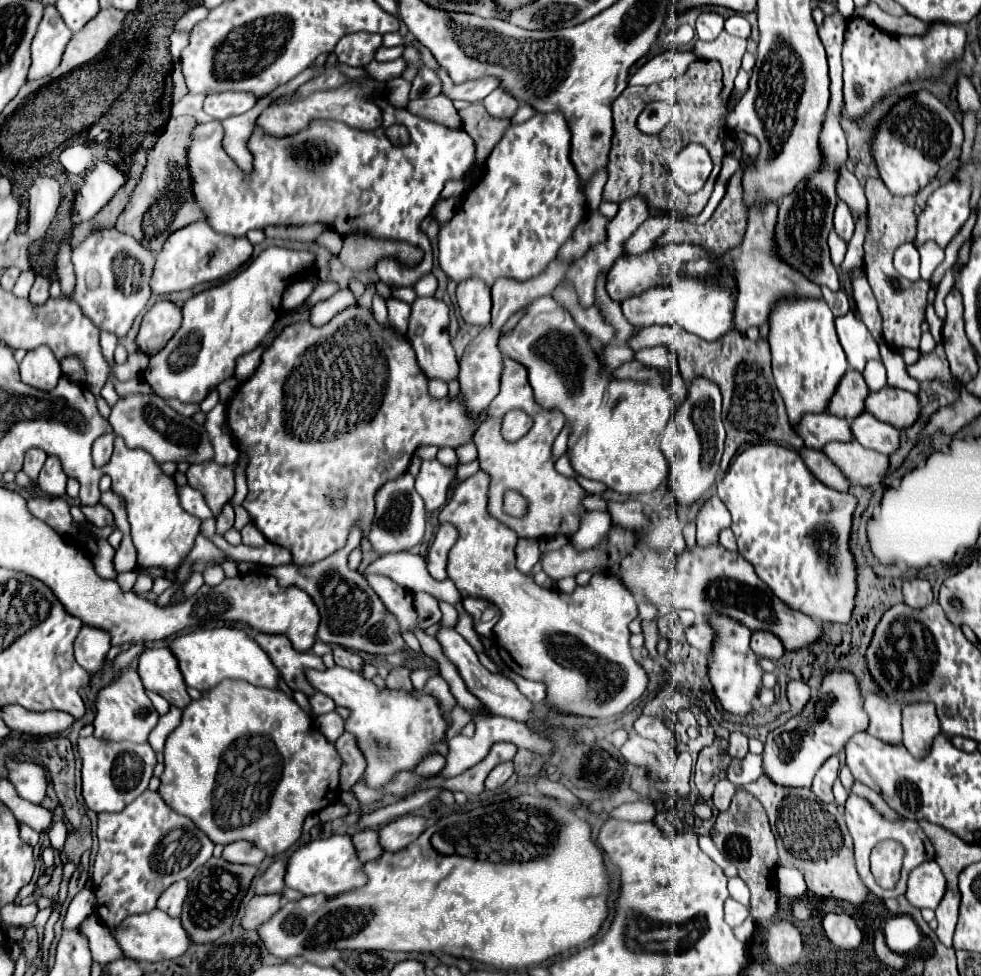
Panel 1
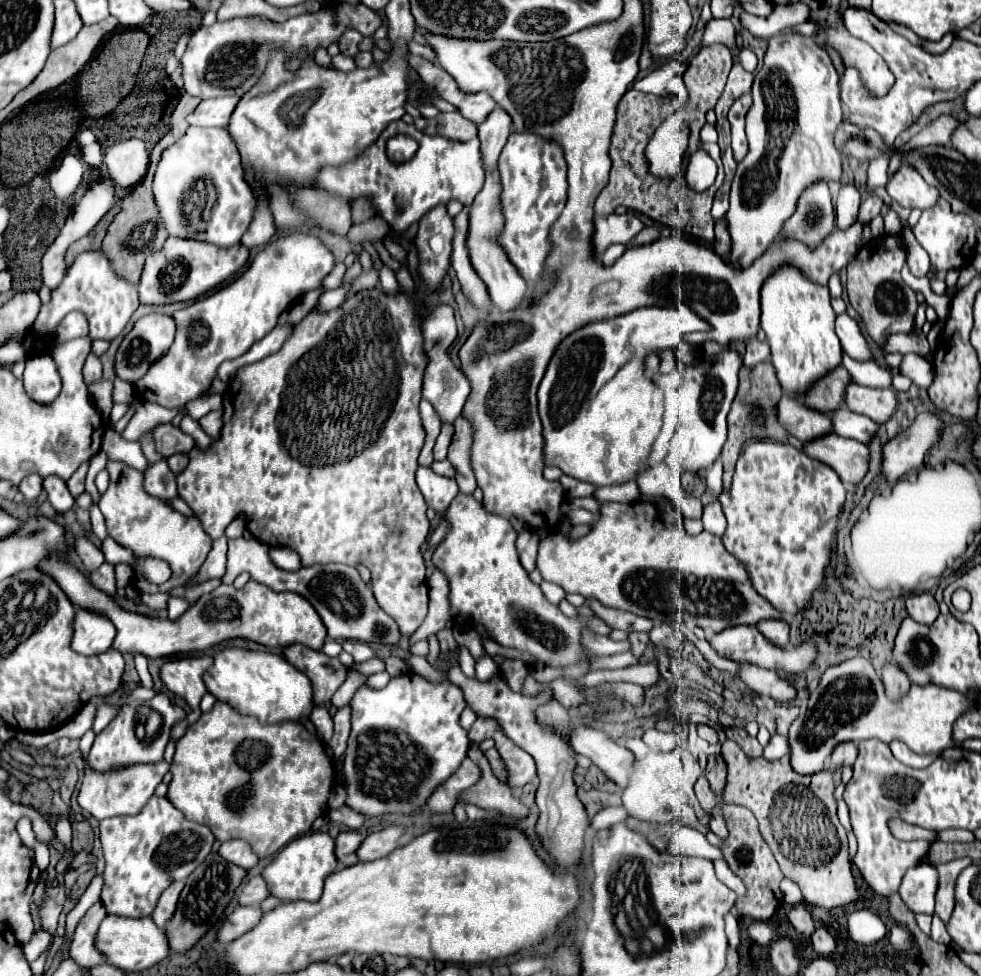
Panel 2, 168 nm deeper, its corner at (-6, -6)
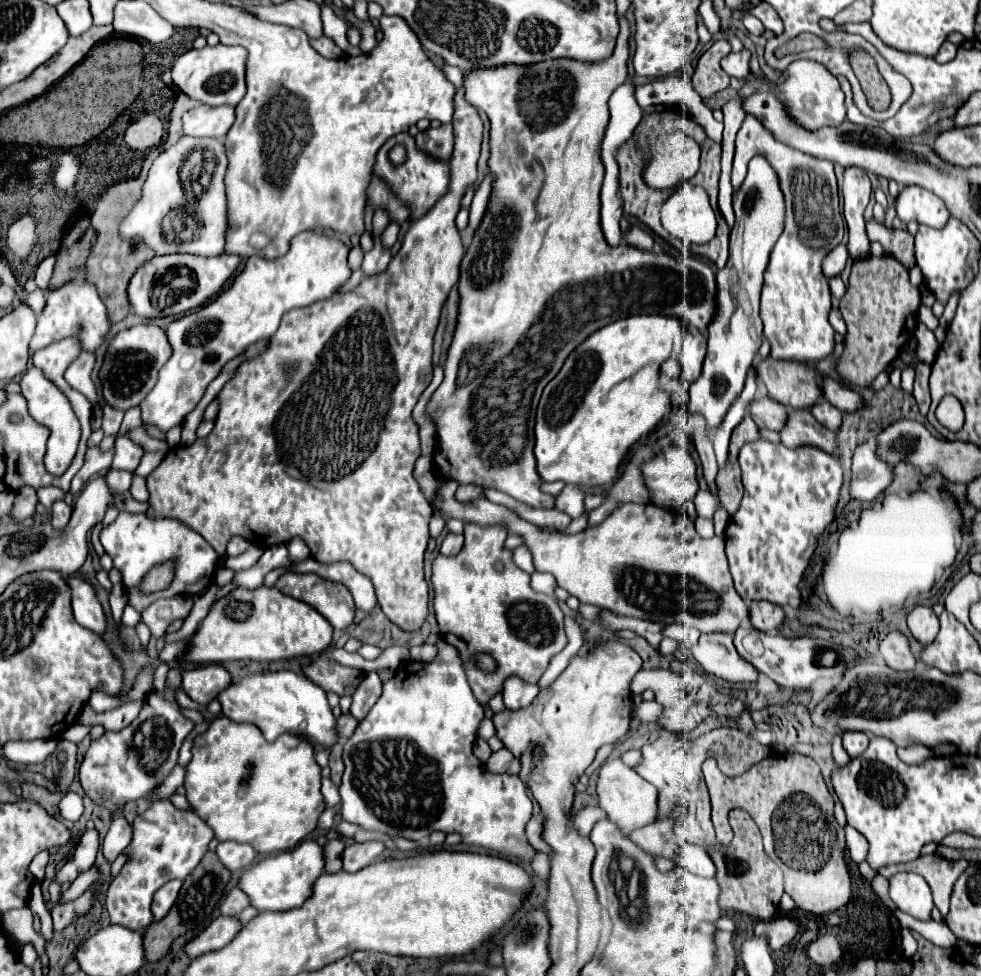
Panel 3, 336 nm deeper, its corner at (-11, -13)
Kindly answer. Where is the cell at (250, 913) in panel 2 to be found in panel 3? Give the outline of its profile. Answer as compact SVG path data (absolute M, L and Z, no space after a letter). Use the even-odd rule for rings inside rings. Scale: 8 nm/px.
M220 915L216 921L212 921L196 939L192 939L184 951L194 959L194 957L200 957L204 953L210 953L210 951L218 951L222 947L226 947L234 937L236 933L240 933L242 929L242 921L236 919L236 917L224 917Z

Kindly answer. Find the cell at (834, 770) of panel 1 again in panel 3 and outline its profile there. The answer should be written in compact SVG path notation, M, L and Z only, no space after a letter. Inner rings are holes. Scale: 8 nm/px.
M844 733L842 745L844 745L846 753L848 753L852 759L856 759L856 757L860 757L860 755L864 753L864 749L868 747L868 735L864 735L864 733Z

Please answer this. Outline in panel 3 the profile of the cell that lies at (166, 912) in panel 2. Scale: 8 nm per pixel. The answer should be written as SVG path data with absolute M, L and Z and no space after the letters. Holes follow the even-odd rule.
M168 881L166 885L162 885L158 891L156 891L156 897L154 897L154 903L152 903L152 913L154 913L154 919L160 921L168 915L168 911L172 909L176 897L178 897L178 891L182 887L182 881Z

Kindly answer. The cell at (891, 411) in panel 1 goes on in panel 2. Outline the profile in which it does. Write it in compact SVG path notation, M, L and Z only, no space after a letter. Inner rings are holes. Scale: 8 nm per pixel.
M849 382L845 390L845 406L851 412L869 416L873 422L881 424L893 416L897 398L893 388L869 388L857 382Z

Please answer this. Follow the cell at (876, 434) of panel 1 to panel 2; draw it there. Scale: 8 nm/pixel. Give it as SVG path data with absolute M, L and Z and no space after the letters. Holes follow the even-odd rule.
M839 406L837 410L833 410L829 414L833 426L835 426L835 434L841 434L845 438L853 438L859 440L863 444L867 444L873 436L873 432L877 430L877 424L871 422L871 418L865 418L863 414L855 414L851 410L847 410L847 406Z

